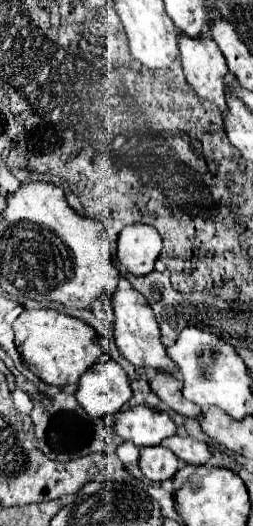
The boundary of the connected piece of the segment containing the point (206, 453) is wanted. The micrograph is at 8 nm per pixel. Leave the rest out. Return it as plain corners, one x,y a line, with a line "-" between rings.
174,434
170,438
164,438
162,440
162,446
164,448
170,448
180,460
184,460
186,464
194,464
194,466
200,466
200,464
206,464
210,460
210,450
204,442
198,442
194,440
192,436
180,436
180,434

